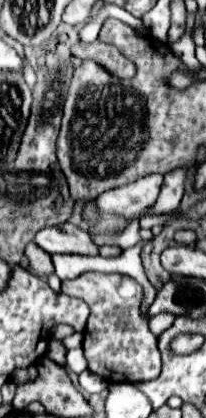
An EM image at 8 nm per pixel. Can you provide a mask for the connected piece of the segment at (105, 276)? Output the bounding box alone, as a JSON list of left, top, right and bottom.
[61,271,161,383]

